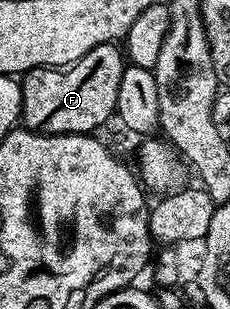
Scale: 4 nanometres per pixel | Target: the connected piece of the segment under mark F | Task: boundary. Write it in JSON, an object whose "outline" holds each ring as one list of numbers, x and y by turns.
{"outline":[[114,43,98,44,89,54,64,68,32,68,22,77,22,127,32,132,65,134,94,133,116,115,118,83,125,67,125,56]]}

